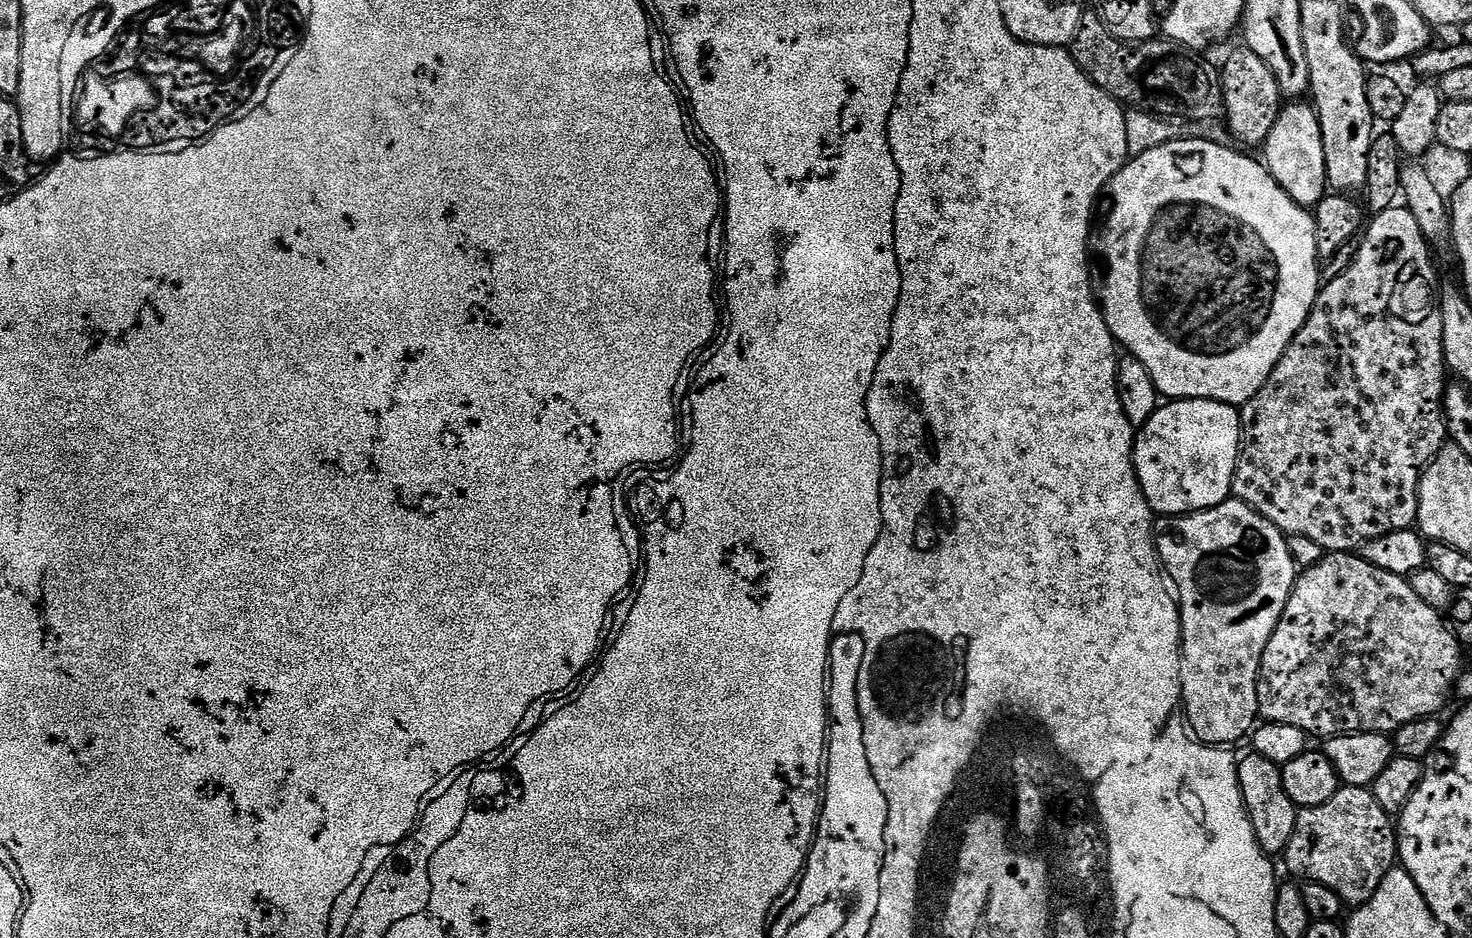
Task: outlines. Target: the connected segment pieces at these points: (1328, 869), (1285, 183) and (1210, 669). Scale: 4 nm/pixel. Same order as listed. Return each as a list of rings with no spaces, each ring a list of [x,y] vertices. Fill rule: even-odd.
[[[1342,786],[1330,802],[1297,811],[1294,834],[1282,859],[1297,881],[1313,880],[1321,889],[1340,896],[1345,905],[1359,906],[1376,893],[1382,878],[1397,863],[1397,835],[1393,817],[1382,810],[1368,788]]]
[[[1288,102],[1280,109],[1280,116],[1274,122],[1270,134],[1265,138],[1262,145],[1262,163],[1268,172],[1286,190],[1289,199],[1295,204],[1300,204],[1309,210],[1315,209],[1315,204],[1324,196],[1324,191],[1329,191],[1330,185],[1326,174],[1326,154],[1324,153],[1324,143],[1322,142],[1322,126],[1320,125],[1320,113],[1316,111],[1311,103]]]
[[[1235,498],[1223,500],[1218,506],[1207,508],[1201,512],[1190,512],[1186,516],[1175,517],[1169,524],[1172,525],[1161,536],[1159,533],[1155,537],[1156,555],[1180,605],[1180,638],[1182,641],[1180,693],[1184,711],[1186,710],[1188,714],[1193,734],[1204,743],[1204,746],[1236,746],[1232,744],[1238,743],[1244,735],[1245,739],[1257,727],[1260,707],[1258,706],[1256,684],[1260,680],[1262,654],[1286,610],[1286,602],[1290,598],[1292,588],[1296,585],[1298,565],[1292,558],[1292,552],[1288,549],[1288,540],[1284,533],[1279,532],[1265,516],[1260,515],[1249,504],[1243,504]]]

